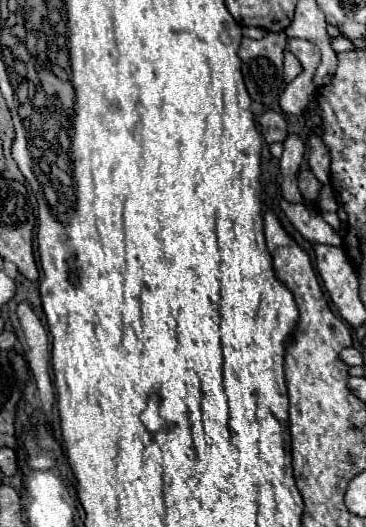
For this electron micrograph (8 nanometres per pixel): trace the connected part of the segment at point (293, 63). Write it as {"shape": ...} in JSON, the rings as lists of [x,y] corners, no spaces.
{"shape":[[[286,50],[286,52],[284,52],[284,80],[290,82],[290,80],[294,80],[300,72],[302,72],[302,66],[300,66],[298,58],[296,58],[290,50]]]}

